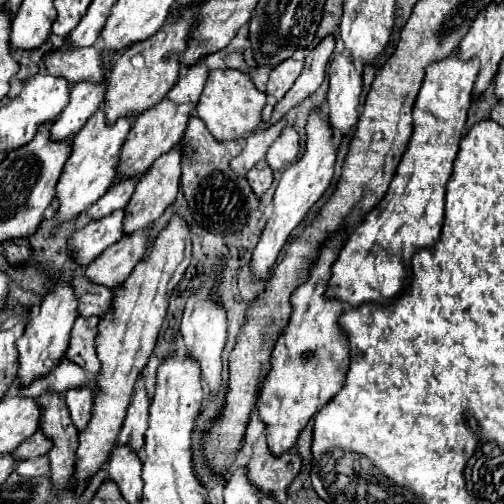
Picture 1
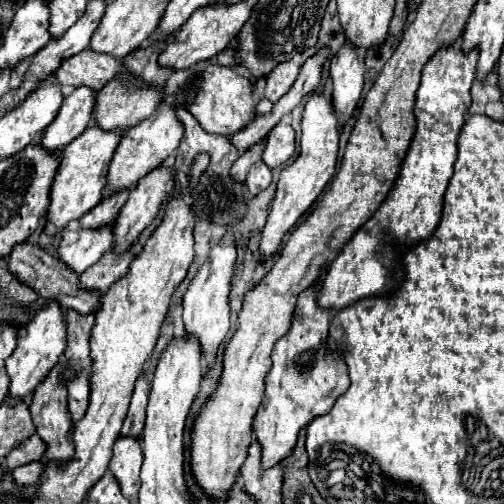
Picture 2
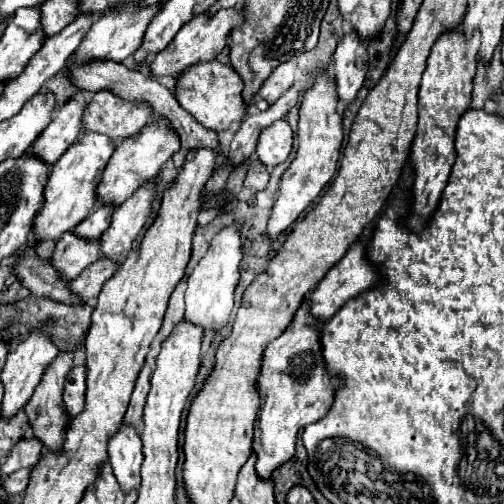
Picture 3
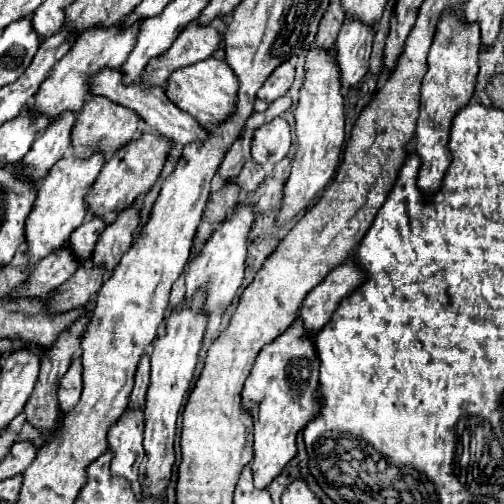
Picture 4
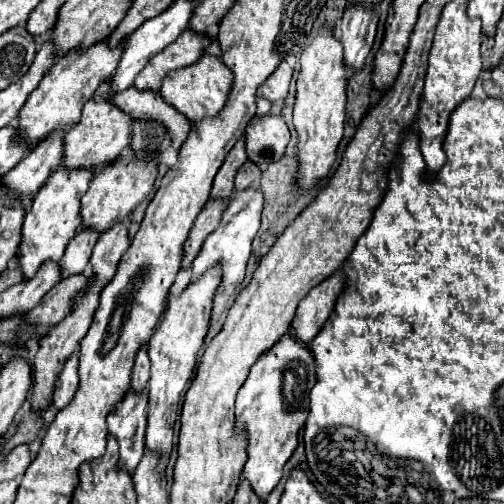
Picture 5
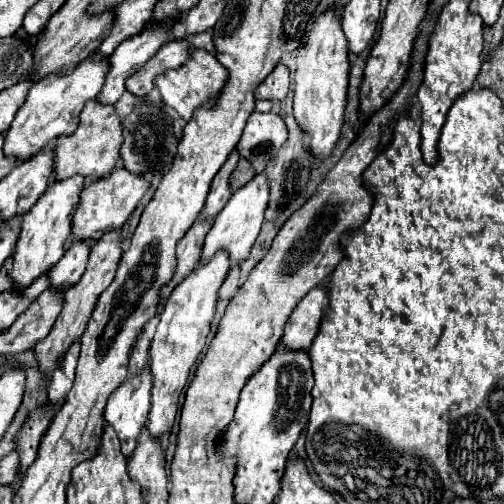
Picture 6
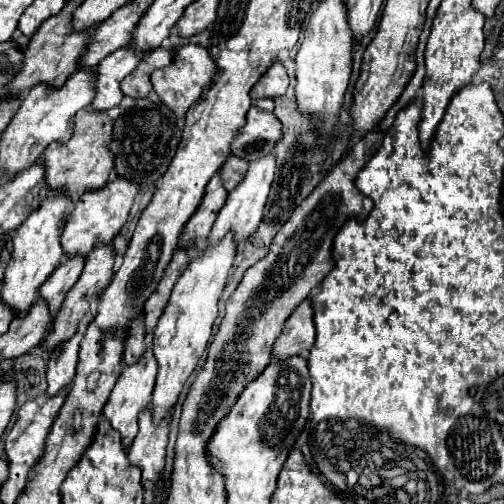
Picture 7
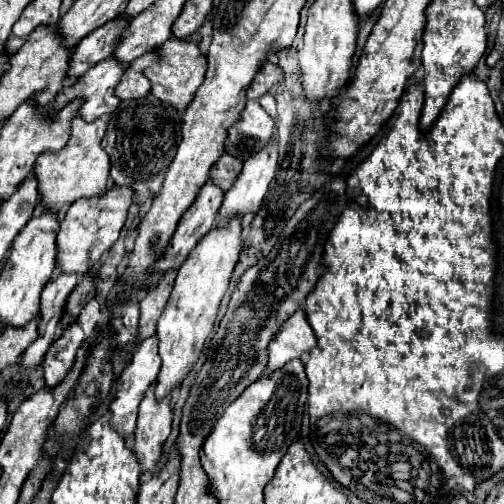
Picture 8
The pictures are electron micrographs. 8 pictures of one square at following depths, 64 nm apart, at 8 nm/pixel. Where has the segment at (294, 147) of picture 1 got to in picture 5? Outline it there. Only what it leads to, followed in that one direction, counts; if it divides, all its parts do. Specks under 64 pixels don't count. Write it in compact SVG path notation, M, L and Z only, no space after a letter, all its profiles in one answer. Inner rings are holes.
M262 116L246 128L246 154L258 166L268 166L280 156L290 142L290 130L282 116Z

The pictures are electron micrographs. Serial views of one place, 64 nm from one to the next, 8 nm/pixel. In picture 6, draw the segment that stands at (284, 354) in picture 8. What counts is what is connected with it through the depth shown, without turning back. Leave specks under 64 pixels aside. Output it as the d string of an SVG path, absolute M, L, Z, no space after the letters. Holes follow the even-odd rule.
M322 284L308 292L294 308L286 324L282 344L292 350L308 350L320 328L320 320L326 308L328 308L328 286Z

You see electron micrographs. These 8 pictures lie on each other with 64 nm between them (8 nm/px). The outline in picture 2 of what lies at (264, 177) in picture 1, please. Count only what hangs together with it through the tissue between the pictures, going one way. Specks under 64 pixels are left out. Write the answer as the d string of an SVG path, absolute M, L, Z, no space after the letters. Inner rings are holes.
M262 160L256 162L256 164L250 168L248 178L246 178L246 186L248 186L250 194L256 196L258 192L266 190L266 188L270 186L270 182L272 182L272 170L270 170Z

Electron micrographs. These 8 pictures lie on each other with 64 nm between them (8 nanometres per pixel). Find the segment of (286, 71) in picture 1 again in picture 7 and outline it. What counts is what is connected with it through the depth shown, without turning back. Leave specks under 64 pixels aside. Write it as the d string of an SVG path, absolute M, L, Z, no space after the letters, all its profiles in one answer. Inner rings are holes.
M274 62L272 68L268 68L268 72L252 88L250 96L252 96L252 100L278 98L286 90L288 90L288 74L286 74L286 68L280 62Z

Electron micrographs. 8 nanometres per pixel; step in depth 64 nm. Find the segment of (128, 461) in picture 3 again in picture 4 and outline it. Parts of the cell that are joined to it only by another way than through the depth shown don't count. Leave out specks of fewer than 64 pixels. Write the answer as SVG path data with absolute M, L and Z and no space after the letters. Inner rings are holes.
M136 410L136 412L124 412L108 432L108 448L114 454L112 476L124 478L134 486L142 482L140 480L140 464L144 462L142 430L144 430L144 416L142 410Z

